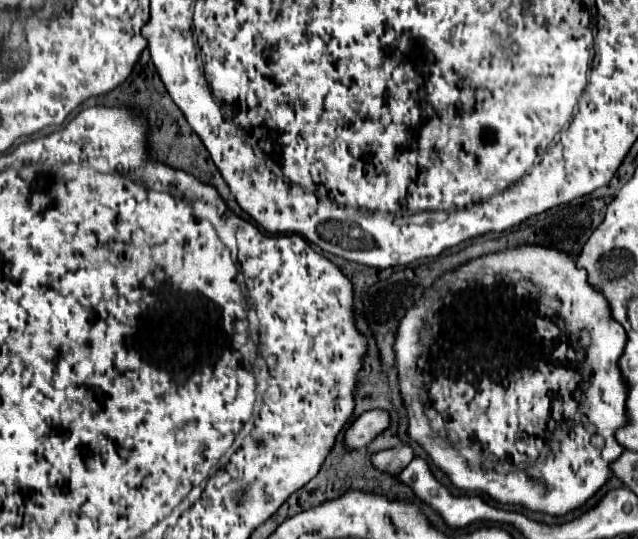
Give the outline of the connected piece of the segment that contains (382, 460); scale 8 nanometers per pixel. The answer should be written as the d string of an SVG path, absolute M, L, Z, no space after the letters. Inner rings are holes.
M396 446L396 448L390 448L390 450L374 454L372 456L372 464L382 472L398 474L410 464L412 458L414 458L412 446Z

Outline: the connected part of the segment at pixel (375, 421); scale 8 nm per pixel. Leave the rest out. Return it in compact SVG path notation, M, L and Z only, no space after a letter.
M368 410L364 412L346 432L346 446L348 448L364 448L370 444L378 434L382 434L390 426L390 412L388 410Z

